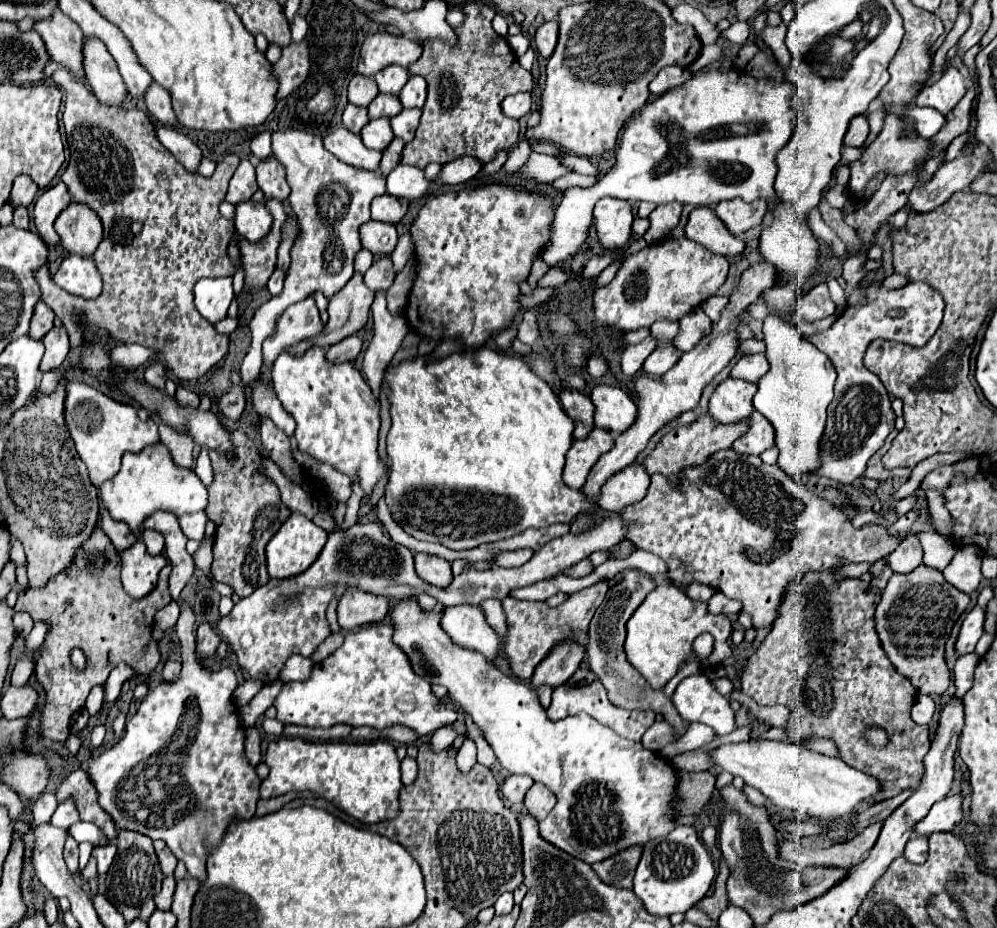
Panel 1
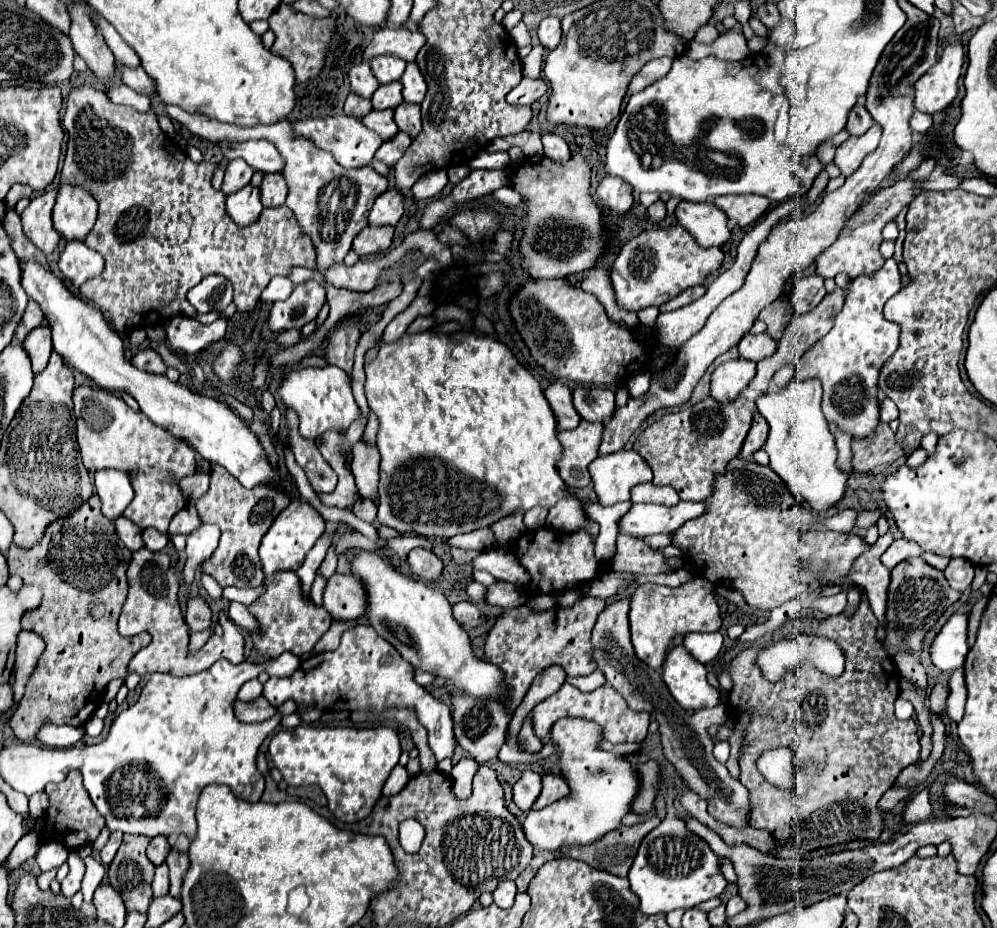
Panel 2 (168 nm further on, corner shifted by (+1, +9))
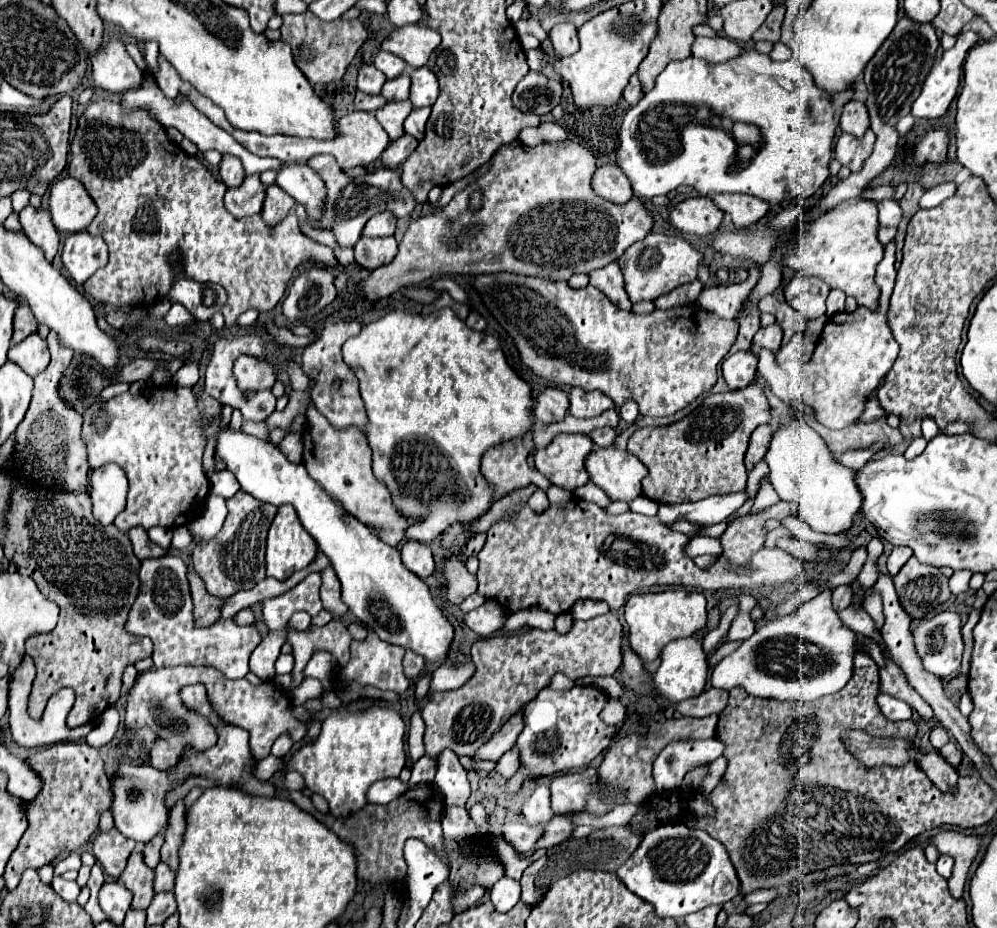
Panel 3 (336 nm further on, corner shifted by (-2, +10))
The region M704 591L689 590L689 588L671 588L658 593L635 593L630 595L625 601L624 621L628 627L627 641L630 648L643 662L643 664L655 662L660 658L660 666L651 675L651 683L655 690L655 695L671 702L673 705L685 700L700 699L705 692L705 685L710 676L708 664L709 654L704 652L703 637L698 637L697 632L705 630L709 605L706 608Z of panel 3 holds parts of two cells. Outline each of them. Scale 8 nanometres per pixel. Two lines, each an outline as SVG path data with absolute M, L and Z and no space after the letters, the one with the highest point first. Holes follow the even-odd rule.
M671 588L658 593L635 593L625 601L624 621L628 627L627 641L630 648L643 662L655 662L660 658L662 648L670 641L680 638L690 638L697 632L705 630L709 605L706 608L704 591L689 590L689 588Z
M697 634L690 638L680 638L670 641L660 654L660 666L651 675L651 683L655 695L671 702L673 705L685 700L700 699L705 692L705 685L710 676L708 664L709 654L704 652L703 637Z

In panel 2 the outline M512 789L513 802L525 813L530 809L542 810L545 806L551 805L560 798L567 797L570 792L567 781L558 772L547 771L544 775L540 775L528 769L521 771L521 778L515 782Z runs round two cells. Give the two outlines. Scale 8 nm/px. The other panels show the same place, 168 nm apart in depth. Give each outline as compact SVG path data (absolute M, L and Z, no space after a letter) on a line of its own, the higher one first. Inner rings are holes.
M533 770L521 771L521 778L513 785L513 802L520 810L527 813L533 802L539 797L542 788L542 775Z
M547 771L542 775L541 793L533 802L532 810L542 810L560 798L567 797L569 792L567 781L558 772Z

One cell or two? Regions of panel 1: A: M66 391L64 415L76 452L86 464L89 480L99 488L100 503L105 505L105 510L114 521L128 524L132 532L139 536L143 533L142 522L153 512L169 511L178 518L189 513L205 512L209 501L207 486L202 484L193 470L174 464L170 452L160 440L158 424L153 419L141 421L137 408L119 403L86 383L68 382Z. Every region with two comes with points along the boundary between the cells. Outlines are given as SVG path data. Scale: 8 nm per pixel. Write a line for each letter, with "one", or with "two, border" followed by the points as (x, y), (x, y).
A: two, border (160, 443), (148, 445), (137, 453), (126, 453), (120, 461), (119, 469), (99, 488)

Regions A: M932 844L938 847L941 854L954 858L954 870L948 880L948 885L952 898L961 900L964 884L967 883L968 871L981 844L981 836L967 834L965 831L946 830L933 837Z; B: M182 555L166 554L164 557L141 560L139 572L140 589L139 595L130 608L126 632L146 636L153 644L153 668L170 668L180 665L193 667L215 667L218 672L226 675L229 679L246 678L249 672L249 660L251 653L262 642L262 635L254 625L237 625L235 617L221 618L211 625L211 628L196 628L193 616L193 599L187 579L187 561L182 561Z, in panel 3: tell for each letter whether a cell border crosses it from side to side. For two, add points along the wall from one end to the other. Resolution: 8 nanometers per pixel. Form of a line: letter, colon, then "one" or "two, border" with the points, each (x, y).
A: one
B: one

